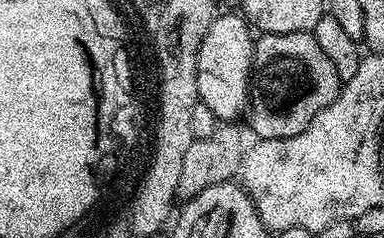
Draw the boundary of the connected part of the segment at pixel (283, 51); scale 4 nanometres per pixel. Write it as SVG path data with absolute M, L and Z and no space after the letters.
M312 32L261 33L253 47L253 72L249 87L247 118L253 137L287 139L299 135L341 93L339 71L315 43Z

